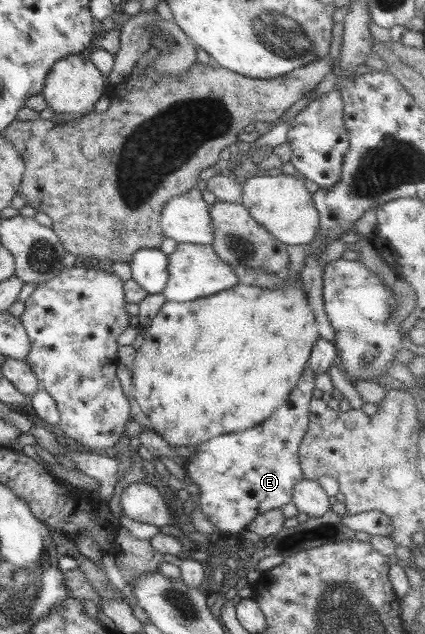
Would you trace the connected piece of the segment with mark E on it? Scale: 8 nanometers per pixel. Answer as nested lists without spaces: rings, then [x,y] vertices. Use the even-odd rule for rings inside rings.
[[[305,367],[286,403],[270,417],[254,428],[201,442],[186,458],[187,482],[199,489],[197,505],[213,528],[228,534],[244,532],[256,515],[291,502],[292,488],[303,479],[298,449],[309,421],[314,380],[315,375]]]

